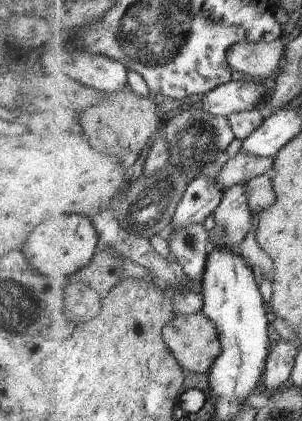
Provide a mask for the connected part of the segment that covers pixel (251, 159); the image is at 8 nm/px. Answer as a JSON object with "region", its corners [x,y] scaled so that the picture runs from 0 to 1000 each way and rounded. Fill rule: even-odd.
{"region":[[[805,352],[768,375],[732,406],[722,435],[755,454],[781,437],[825,437],[844,420],[871,418],[894,401],[911,401],[911,373],[854,373],[828,368]]]}

